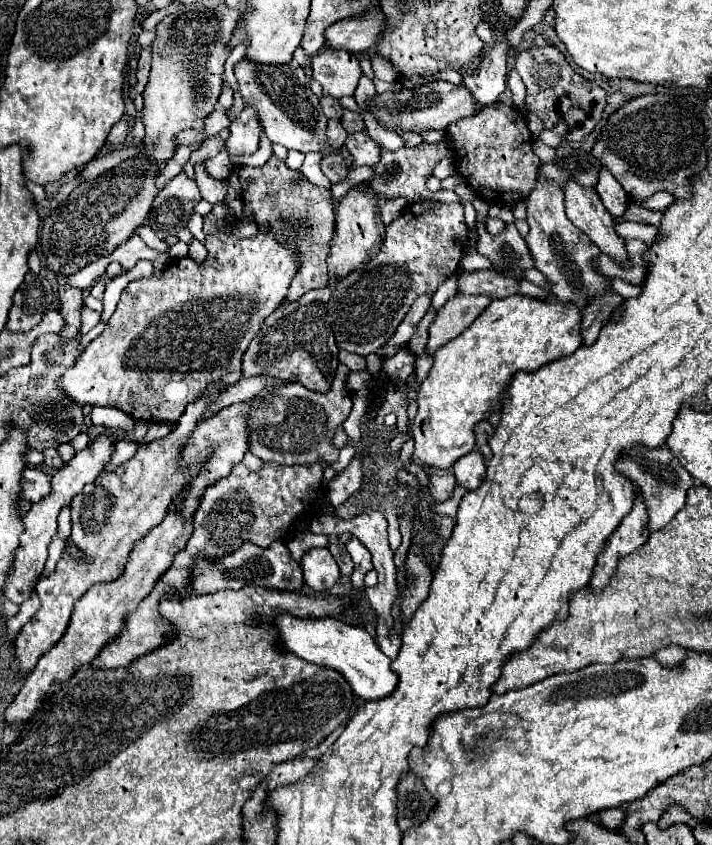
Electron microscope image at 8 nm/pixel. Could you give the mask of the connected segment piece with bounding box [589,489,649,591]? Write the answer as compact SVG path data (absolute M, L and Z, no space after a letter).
M637 489L633 511L629 515L625 515L621 525L605 541L603 551L597 557L589 587L593 591L601 591L613 577L613 571L615 571L619 559L625 557L627 553L633 553L635 549L639 549L647 541L647 537L649 537L647 507L645 507L645 499L643 499L641 491Z

